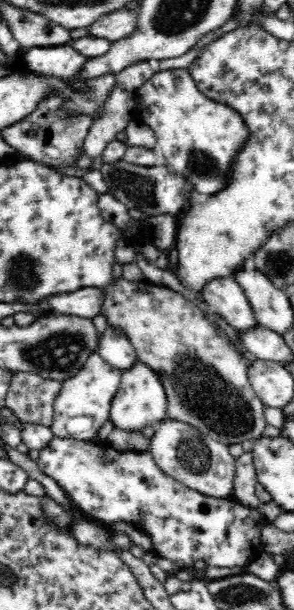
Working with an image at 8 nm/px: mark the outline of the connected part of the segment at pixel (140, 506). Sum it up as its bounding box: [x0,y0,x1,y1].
[36,436,269,571]

